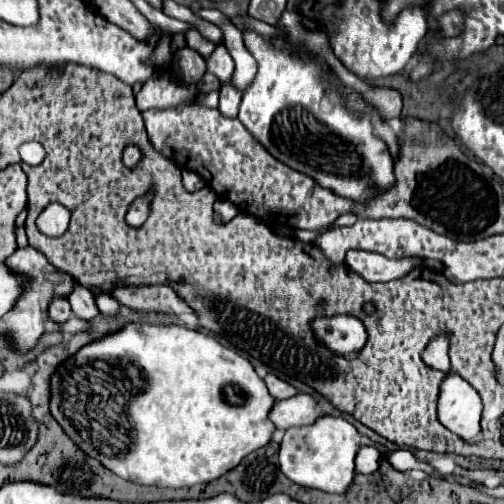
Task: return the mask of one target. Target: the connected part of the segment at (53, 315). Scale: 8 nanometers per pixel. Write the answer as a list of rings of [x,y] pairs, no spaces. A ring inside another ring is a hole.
[[[56,300],[56,304],[52,304],[52,308],[48,310],[48,314],[50,314],[50,320],[54,324],[64,324],[72,316],[68,300]]]

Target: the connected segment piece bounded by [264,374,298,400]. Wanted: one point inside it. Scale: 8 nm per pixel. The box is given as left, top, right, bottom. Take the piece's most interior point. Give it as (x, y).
(281, 390)

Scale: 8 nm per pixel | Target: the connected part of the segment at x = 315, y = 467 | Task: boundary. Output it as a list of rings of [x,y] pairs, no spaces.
[[[322,416],[312,426],[288,428],[280,444],[280,470],[298,486],[344,494],[354,482],[354,458],[360,448],[356,436],[358,430],[340,416]]]

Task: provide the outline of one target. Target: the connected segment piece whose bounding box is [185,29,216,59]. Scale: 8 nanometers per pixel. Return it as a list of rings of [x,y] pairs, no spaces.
[[[196,29],[189,31],[185,33],[187,45],[190,46],[190,48],[198,51],[205,59],[207,59],[215,50],[216,45],[206,38],[200,36],[199,31]]]

